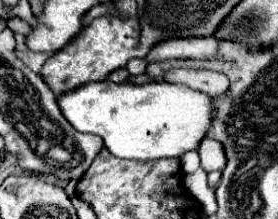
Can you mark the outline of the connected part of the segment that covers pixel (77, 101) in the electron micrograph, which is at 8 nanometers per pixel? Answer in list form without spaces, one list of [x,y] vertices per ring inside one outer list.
[[[111,80],[91,82],[75,92],[67,92],[67,96],[57,98],[63,116],[71,122],[71,126],[79,132],[97,134],[103,138],[105,148],[117,158],[129,160],[157,160],[157,158],[181,158],[189,150],[197,150],[205,134],[209,132],[215,120],[215,104],[213,98],[205,92],[191,90],[185,84],[169,84],[169,82],[151,82],[151,84],[115,84]]]

